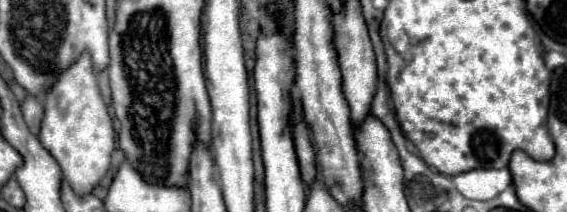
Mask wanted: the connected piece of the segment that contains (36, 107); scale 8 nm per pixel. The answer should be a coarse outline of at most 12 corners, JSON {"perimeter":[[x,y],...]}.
{"perimeter":[[34,96],[22,102],[24,120],[34,136],[44,118],[42,102]]}

